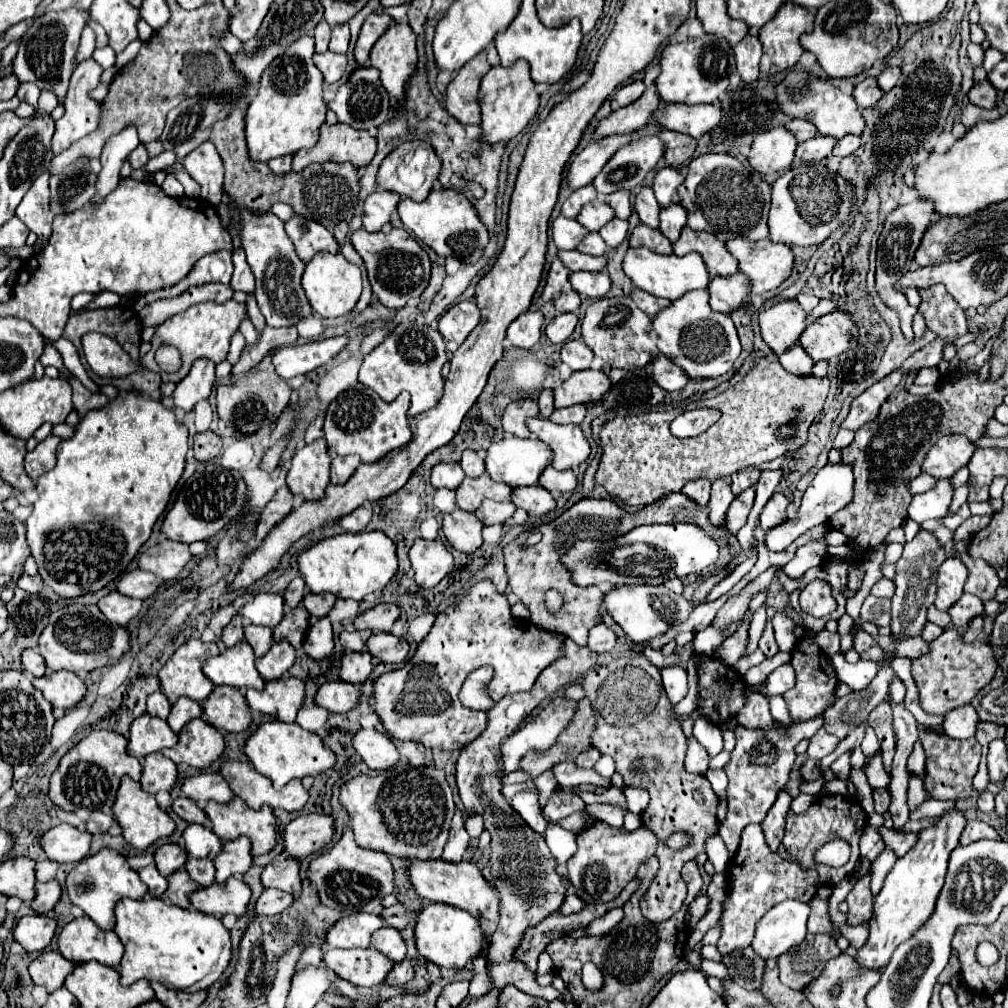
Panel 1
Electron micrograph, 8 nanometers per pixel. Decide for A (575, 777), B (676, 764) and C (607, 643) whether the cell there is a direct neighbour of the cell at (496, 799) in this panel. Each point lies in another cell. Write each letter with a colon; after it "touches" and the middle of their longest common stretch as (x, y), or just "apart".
A: apart
B: touches (587, 672)
C: touches (591, 650)

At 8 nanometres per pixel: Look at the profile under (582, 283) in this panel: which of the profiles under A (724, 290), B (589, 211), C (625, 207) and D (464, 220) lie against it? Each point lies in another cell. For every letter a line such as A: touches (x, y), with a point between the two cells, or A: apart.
A: apart
B: apart
C: apart
D: apart

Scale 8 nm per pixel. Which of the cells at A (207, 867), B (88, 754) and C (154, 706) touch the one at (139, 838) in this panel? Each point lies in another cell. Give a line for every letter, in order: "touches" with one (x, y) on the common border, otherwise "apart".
A: apart
B: touches (119, 788)
C: apart

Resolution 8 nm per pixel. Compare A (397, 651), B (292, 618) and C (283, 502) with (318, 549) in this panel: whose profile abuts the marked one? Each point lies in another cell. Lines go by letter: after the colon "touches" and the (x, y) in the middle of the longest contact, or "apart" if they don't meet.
A: apart
B: apart
C: apart

